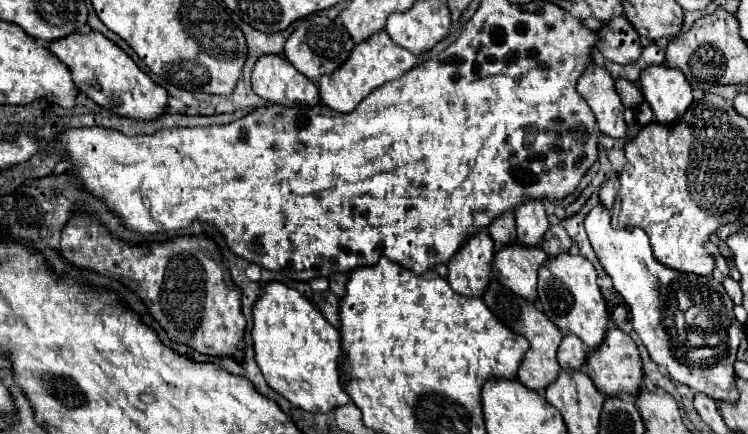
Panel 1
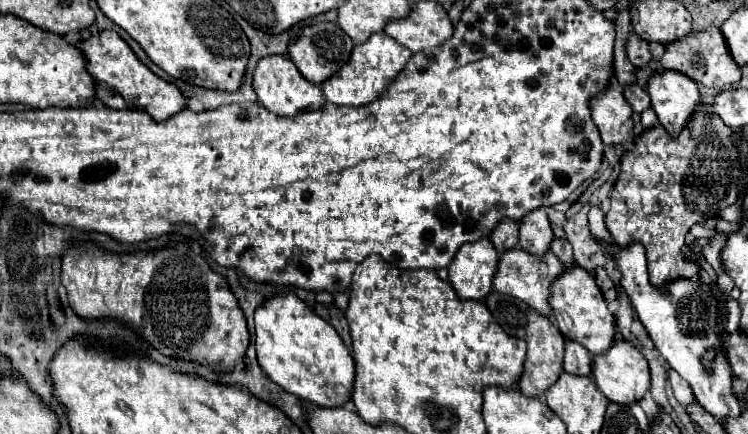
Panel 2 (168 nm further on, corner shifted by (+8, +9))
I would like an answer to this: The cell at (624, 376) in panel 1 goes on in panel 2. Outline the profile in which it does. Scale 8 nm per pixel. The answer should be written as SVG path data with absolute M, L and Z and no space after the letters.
M615 341L615 345L605 355L595 355L593 359L593 379L599 387L599 391L613 403L629 405L643 399L643 395L651 387L651 375L649 365L645 357L635 349L629 341Z

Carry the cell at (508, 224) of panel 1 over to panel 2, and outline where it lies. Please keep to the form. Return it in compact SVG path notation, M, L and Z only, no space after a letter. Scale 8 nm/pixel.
M505 219L503 223L499 223L499 225L495 227L495 231L491 233L489 239L491 239L491 243L495 245L497 253L503 255L505 251L517 247L517 243L519 243L519 225L517 225L515 221Z

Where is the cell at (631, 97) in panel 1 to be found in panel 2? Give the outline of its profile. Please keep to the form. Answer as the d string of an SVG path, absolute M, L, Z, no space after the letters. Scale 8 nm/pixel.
M627 85L625 91L623 91L623 95L625 95L625 99L629 101L629 105L633 107L635 113L643 113L645 109L651 107L649 93L643 87L639 87L639 85Z

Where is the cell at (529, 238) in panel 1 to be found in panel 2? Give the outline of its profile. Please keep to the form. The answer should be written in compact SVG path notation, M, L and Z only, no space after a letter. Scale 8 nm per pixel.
M545 209L531 211L529 215L525 215L525 219L521 219L519 245L527 253L541 257L541 255L549 253L551 241L553 241L553 231L551 231L551 223L547 219Z

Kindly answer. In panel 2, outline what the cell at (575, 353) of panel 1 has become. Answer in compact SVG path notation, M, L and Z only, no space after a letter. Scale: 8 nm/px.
M567 341L565 345L565 371L571 375L591 375L591 365L593 365L593 357L589 355L589 351L585 351L585 347L581 347L579 343Z

